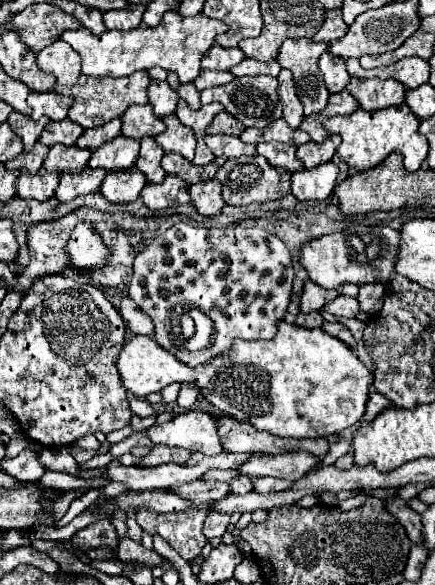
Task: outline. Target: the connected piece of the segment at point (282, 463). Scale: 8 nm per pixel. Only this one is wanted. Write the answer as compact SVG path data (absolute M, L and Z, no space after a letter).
M292 451L282 455L250 455L236 471L248 477L278 477L288 481L298 481L306 471L310 471L320 461L306 451Z

